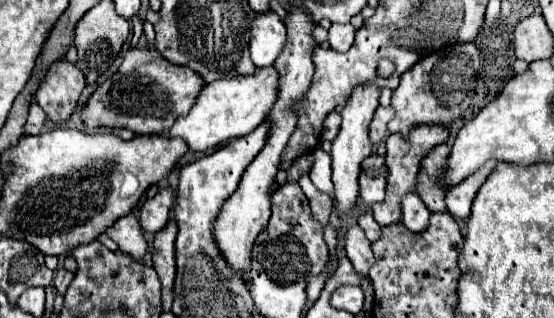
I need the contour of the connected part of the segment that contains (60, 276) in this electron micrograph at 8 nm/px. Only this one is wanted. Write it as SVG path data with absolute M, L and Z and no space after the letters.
M61 268L61 270L57 270L54 275L53 285L61 294L65 294L65 290L67 290L67 286L69 286L69 282L71 282L74 278L74 273L65 270L65 268Z

